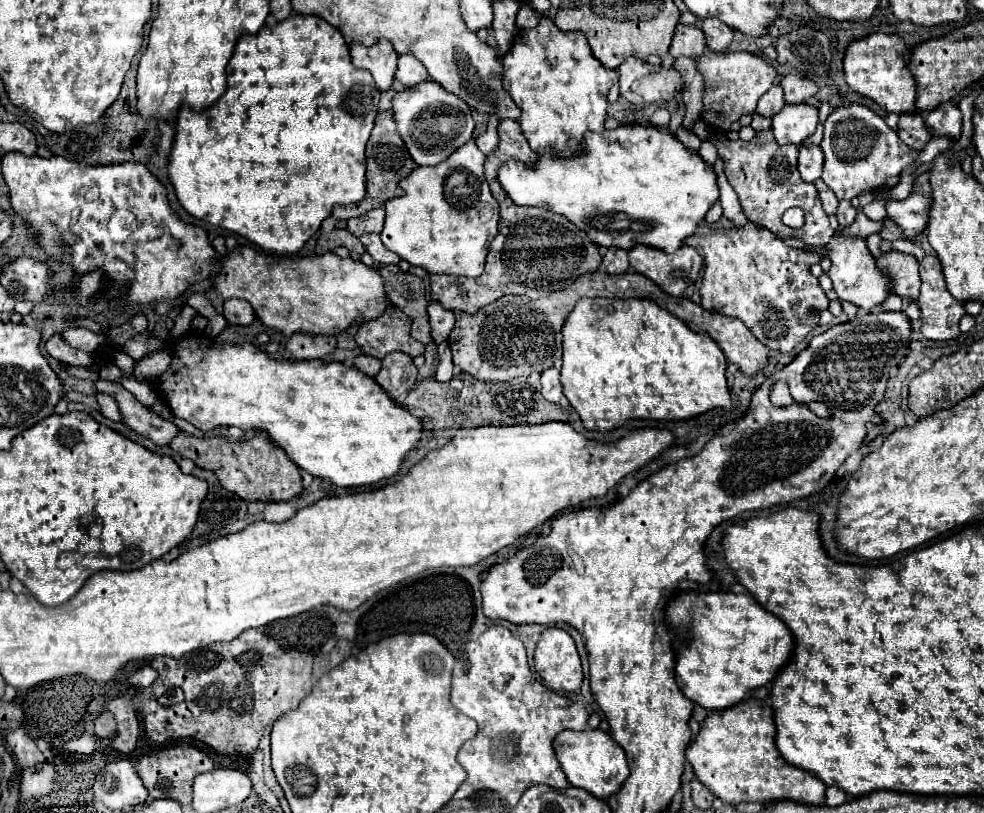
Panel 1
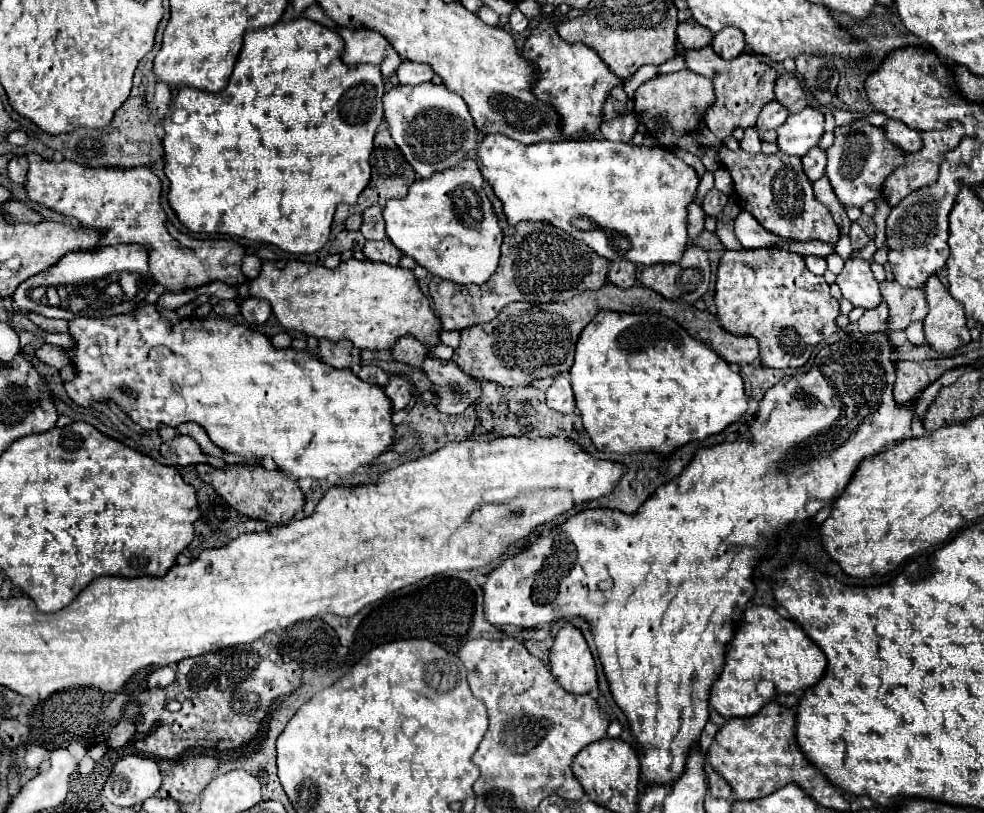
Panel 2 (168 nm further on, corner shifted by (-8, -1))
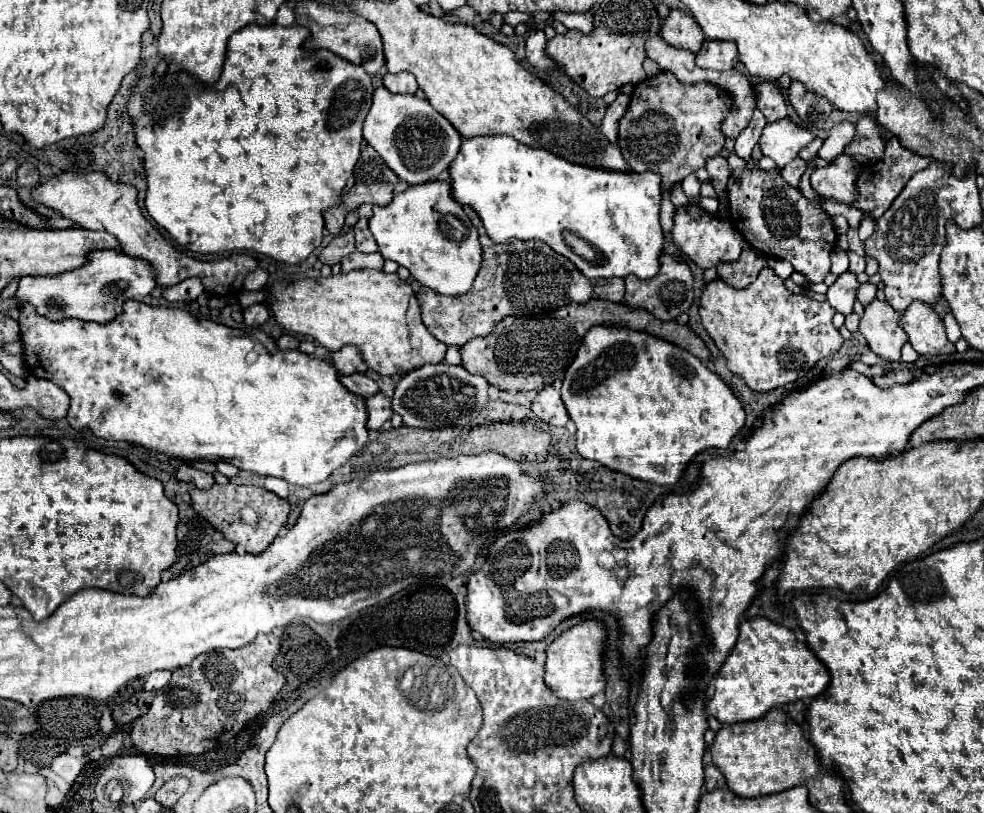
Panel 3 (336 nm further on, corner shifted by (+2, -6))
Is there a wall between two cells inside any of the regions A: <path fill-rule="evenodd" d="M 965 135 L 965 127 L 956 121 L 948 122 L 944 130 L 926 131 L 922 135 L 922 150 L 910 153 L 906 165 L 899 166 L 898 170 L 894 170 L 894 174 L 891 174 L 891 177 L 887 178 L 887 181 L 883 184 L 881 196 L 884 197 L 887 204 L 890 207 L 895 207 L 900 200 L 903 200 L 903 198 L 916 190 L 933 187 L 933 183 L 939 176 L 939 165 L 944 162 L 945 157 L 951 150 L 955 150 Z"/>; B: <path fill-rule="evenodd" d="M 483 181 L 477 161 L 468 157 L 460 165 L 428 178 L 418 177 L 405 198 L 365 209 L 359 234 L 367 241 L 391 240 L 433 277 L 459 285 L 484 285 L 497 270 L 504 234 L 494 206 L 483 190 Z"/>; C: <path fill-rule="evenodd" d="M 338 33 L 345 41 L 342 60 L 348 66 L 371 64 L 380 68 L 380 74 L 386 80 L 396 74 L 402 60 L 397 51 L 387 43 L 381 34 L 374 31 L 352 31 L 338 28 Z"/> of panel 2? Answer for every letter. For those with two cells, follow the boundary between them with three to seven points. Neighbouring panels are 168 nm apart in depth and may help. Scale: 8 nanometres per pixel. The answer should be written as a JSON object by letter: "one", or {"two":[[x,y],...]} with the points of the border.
{"A":"one","B":{"two":[[383,206],[382,217],[385,233],[388,238]]},"C":"one"}

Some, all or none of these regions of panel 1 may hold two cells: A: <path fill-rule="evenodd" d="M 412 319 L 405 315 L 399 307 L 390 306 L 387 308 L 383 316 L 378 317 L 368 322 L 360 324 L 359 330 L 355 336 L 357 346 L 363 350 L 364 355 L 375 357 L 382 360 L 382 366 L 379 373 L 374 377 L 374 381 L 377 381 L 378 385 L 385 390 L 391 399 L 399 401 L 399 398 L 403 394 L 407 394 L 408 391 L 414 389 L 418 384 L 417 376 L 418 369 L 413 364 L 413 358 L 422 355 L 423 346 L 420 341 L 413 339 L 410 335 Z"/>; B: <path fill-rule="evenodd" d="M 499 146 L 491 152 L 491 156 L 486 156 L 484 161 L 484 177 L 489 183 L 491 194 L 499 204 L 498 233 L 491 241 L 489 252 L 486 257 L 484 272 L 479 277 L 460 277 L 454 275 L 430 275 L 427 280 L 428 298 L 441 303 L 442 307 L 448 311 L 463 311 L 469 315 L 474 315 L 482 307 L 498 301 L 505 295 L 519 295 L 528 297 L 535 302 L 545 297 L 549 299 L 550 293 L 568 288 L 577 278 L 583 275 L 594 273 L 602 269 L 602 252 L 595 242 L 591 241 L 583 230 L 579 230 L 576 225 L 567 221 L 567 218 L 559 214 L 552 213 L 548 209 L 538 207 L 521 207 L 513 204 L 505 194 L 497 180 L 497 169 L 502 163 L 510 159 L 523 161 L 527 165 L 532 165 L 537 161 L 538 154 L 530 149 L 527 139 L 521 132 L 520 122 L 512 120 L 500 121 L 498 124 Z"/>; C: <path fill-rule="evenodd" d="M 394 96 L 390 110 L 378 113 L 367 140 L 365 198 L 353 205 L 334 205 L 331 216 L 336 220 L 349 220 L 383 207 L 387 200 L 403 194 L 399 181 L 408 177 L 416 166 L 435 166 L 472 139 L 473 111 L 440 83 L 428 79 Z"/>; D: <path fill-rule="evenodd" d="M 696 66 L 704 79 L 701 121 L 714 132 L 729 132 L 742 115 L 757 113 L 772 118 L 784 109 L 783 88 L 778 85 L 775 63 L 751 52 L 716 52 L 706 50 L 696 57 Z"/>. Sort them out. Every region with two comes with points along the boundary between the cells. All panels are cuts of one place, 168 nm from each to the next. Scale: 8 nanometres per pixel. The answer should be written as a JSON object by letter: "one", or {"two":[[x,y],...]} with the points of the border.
{"A":{"two":[[412,358],[405,352],[395,350],[389,352],[382,360]]},"B":"one","C":{"two":[[390,109],[398,135],[416,165]]},"D":{"two":[[777,83],[758,100],[755,112]]}}

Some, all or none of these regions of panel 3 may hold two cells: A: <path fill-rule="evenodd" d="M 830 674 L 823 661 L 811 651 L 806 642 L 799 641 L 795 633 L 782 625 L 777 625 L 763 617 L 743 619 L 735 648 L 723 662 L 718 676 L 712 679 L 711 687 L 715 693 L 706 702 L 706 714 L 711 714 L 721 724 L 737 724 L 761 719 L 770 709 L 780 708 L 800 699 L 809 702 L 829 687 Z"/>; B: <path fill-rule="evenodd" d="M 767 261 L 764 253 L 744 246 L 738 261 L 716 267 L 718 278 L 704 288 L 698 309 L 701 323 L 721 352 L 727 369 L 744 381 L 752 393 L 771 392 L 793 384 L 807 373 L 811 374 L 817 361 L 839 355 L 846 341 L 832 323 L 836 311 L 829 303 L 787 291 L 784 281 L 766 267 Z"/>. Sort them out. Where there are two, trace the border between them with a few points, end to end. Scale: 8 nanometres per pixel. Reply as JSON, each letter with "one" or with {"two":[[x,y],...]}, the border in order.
{"A":"one","B":{"two":[[765,265],[756,276],[756,279],[743,288],[735,289],[722,282],[718,277]]}}

